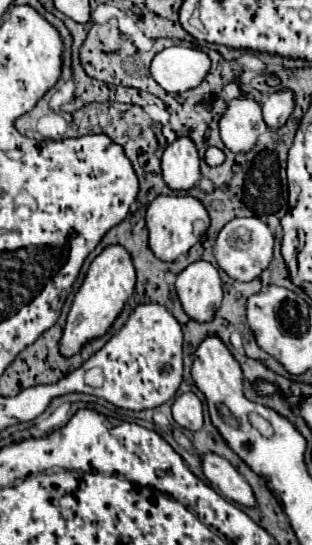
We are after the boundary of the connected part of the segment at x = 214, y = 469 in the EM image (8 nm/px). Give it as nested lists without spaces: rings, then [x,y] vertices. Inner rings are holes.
[[[204,454],[202,458],[202,470],[212,488],[216,488],[222,496],[242,504],[242,506],[254,506],[254,494],[248,482],[238,474],[238,470],[222,456],[218,454]]]

